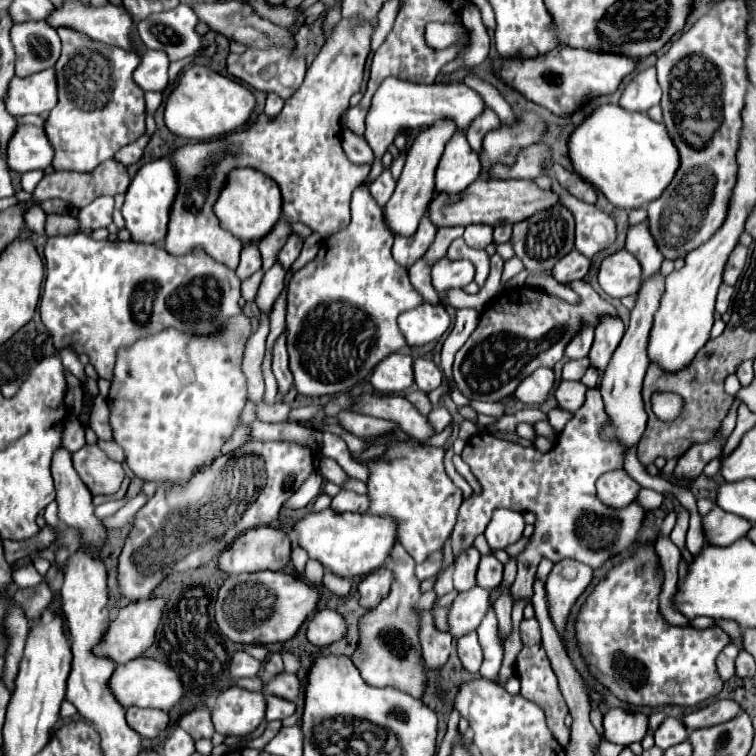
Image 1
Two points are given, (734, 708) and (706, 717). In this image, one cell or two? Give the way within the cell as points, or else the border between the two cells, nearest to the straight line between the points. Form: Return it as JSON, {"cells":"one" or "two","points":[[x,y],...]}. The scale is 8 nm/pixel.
{"cells":"one","points":[[719,712]]}

